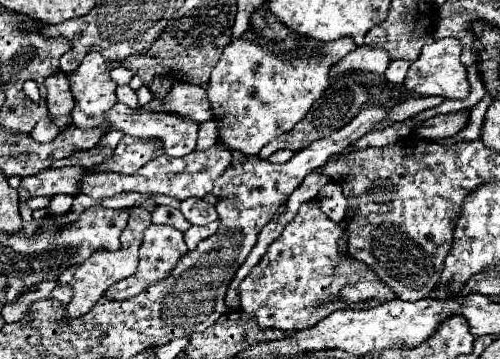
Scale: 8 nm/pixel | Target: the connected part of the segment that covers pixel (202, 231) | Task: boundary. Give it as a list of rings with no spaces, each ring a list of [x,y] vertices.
[[[215,220],[215,222],[211,222],[211,224],[207,224],[207,226],[191,226],[191,228],[183,234],[187,248],[195,248],[201,240],[213,236],[213,234],[217,232],[219,224],[221,224],[221,220]]]

